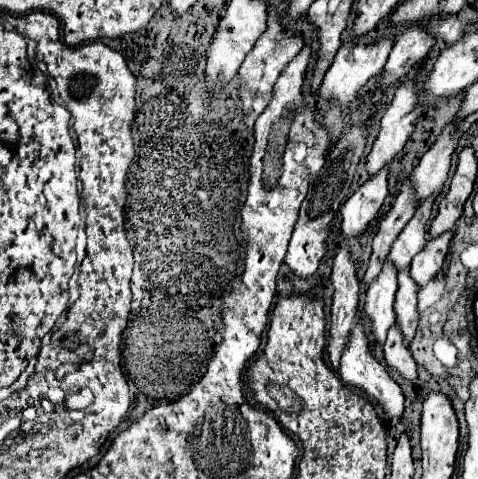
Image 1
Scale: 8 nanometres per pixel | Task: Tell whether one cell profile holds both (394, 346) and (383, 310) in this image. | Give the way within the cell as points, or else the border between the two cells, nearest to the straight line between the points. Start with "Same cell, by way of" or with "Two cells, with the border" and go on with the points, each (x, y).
Two cells, with the border (381, 346), (385, 343), (389, 328), (394, 323), (396, 323)

